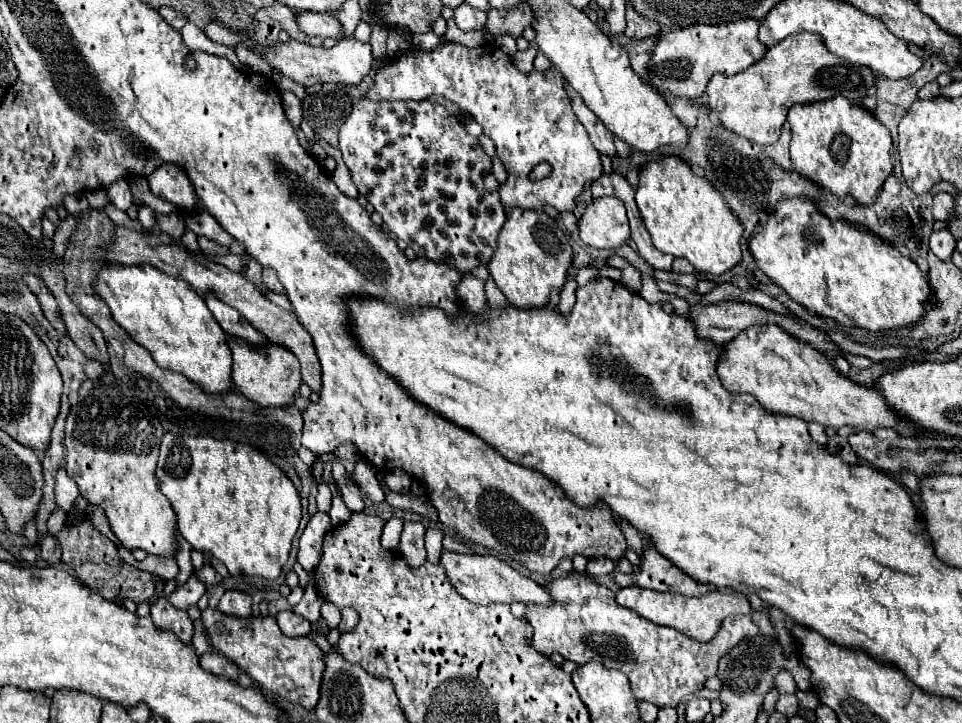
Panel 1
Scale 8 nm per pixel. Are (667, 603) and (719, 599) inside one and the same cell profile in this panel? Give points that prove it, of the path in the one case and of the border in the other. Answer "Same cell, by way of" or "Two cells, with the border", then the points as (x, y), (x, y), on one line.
Same cell, by way of (679, 613)

